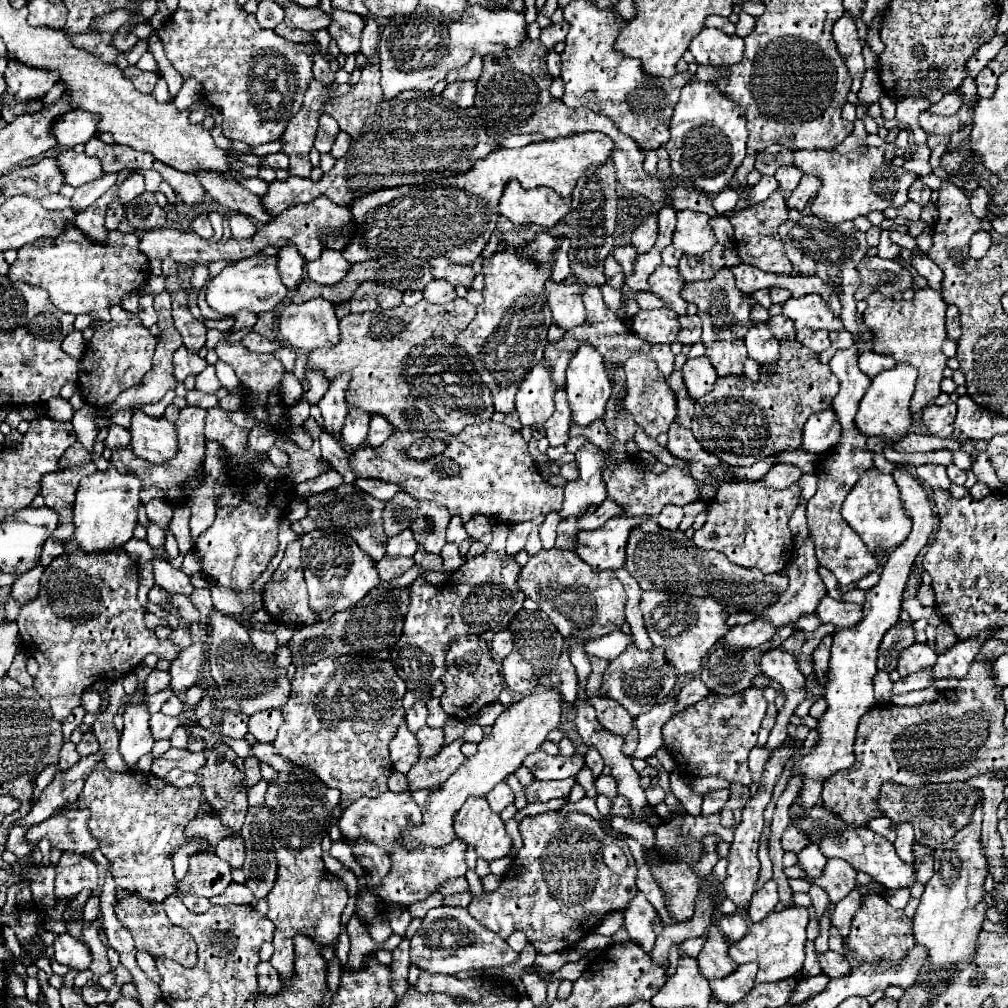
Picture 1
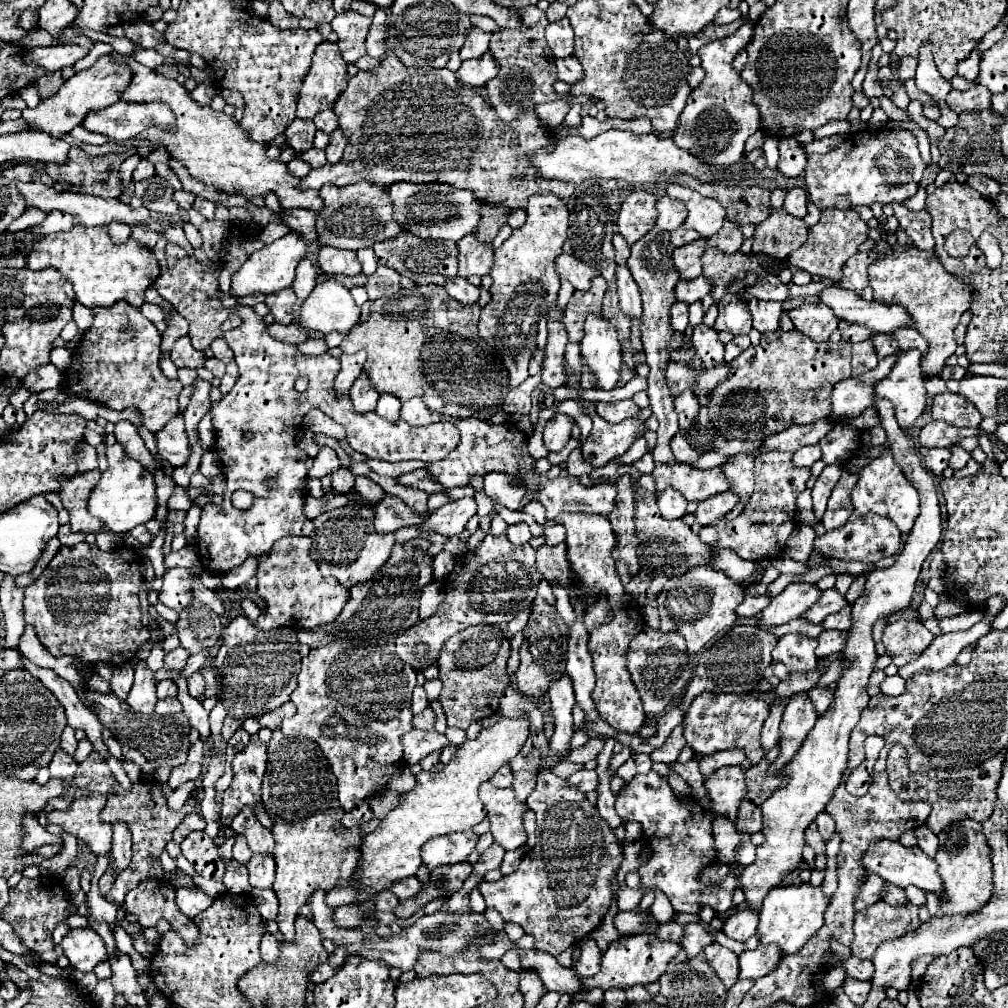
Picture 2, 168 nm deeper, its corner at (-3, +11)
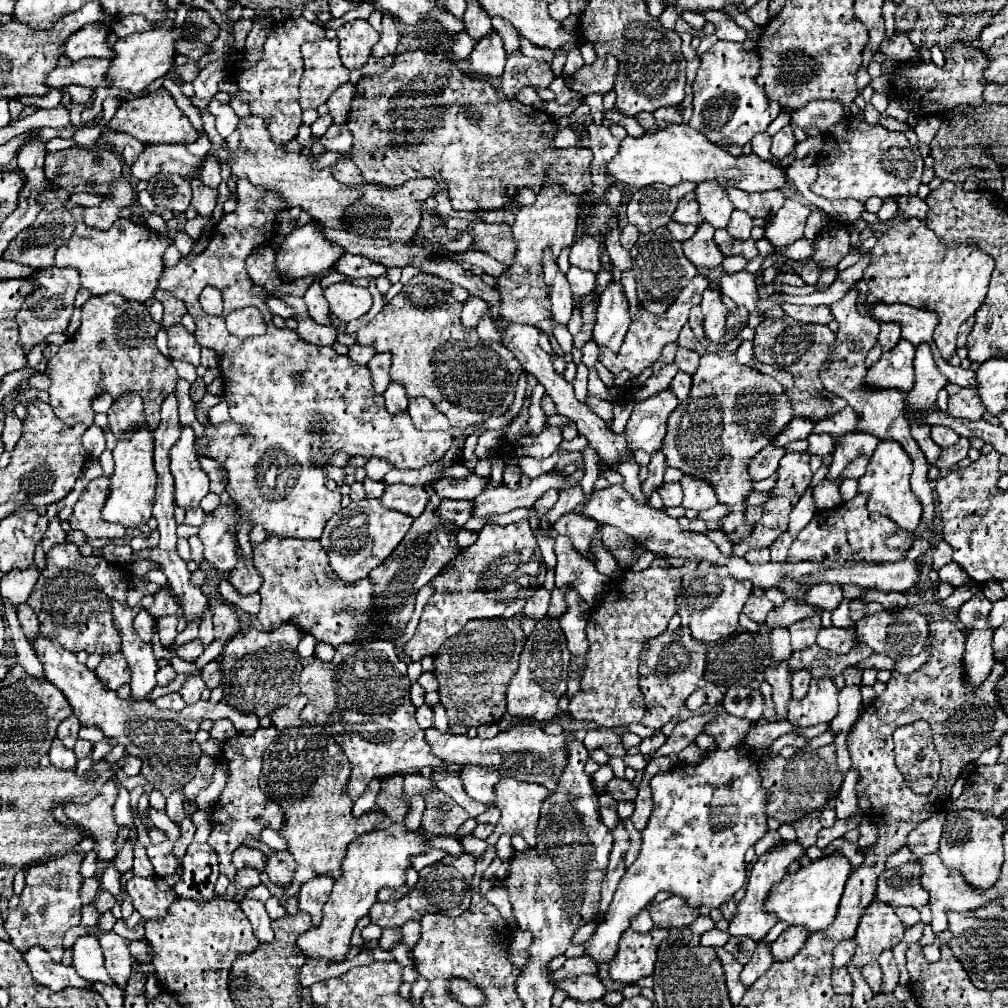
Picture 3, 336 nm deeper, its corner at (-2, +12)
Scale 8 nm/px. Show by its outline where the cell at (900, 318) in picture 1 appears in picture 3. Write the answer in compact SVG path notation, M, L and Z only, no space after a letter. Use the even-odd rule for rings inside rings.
M901 220L893 224L875 244L871 264L863 272L863 278L869 284L869 292L879 302L903 302L937 312L939 324L933 332L933 342L941 350L943 358L949 360L955 354L955 336L959 326L977 312L987 296L991 272L993 258L983 250L973 246L967 248L965 244L945 248L935 232L925 226L925 222Z

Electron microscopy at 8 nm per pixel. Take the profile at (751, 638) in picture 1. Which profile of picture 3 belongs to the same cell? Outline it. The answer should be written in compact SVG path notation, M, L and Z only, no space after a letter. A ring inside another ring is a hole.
M815 584L805 592L803 598L797 598L797 602L815 604L829 612L833 612L841 600L843 600L843 592L841 592L841 586L837 584Z

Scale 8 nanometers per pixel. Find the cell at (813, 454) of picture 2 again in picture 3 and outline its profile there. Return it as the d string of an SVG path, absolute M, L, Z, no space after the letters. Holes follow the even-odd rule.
M811 434L811 436L807 438L807 442L809 442L807 454L811 454L811 456L821 456L821 458L825 458L825 456L833 454L833 450L835 450L835 446L833 446L833 436L829 436L829 434Z

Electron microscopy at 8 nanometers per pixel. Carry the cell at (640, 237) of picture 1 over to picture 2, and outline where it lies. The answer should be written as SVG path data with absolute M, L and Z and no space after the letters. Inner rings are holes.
M664 195L658 201L658 221L656 227L666 229L666 231L674 231L678 229L686 219L686 207L682 205L682 201L672 199L668 195Z

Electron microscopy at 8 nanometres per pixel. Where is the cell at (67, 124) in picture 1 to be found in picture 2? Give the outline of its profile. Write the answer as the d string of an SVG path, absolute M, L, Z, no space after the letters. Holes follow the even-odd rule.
M162 101L152 103L116 103L98 113L90 113L84 121L84 129L102 133L108 141L128 143L148 127L174 129L174 113Z

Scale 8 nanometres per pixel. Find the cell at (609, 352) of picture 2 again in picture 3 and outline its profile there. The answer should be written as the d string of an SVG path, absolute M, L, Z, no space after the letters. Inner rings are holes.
M611 282L599 298L595 310L595 328L593 328L593 342L601 348L611 348L613 352L619 350L623 344L623 336L631 324L629 318L629 304L623 294L621 284Z

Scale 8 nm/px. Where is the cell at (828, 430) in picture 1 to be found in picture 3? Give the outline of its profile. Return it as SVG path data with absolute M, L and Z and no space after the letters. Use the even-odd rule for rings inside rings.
M901 340L897 348L883 352L879 362L875 362L865 376L865 386L873 390L909 390L913 386L913 356L915 346Z

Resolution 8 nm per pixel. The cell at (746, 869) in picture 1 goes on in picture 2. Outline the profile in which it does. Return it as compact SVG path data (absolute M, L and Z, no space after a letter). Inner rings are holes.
M808 693L792 695L786 705L784 719L780 725L782 753L770 769L778 771L778 769L782 769L784 763L792 761L794 753L798 753L798 749L802 747L802 741L806 739L806 735L810 733L814 723L816 723L816 713L814 713L814 705L812 705Z

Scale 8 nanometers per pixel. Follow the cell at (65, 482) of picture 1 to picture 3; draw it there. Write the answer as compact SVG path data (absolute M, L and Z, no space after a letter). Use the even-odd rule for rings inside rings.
M99 476L79 496L69 518L71 528L83 530L89 538L123 538L127 530L121 524L109 524L101 518L101 506L109 494L109 478Z

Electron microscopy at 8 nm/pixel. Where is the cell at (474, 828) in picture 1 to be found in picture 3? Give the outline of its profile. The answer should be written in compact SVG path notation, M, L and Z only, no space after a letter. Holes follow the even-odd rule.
M501 778L495 786L495 806L501 810L501 818L493 830L493 834L487 838L487 844L489 846L495 846L499 836L501 834L509 834L509 836L523 836L525 842L529 846L536 846L536 829L537 820L539 820L539 808L541 808L541 802L549 796L551 792L543 786L537 786L537 784L527 784L527 782L519 782L515 778Z

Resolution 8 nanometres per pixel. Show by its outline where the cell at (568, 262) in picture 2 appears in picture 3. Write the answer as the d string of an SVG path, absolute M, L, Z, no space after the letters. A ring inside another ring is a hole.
M585 238L581 242L575 242L571 246L571 254L569 254L569 264L583 268L583 270L591 270L591 272L599 272L601 264L599 264L599 250L601 250L601 242L597 238Z

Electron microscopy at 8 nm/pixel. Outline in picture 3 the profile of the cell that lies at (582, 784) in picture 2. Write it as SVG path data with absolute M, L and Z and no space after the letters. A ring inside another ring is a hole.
M613 778L609 784L607 784L607 788L605 788L605 792L609 794L609 796L613 796L615 800L635 800L635 796L637 796L637 790L631 786L631 782L629 780L619 780L619 778Z

